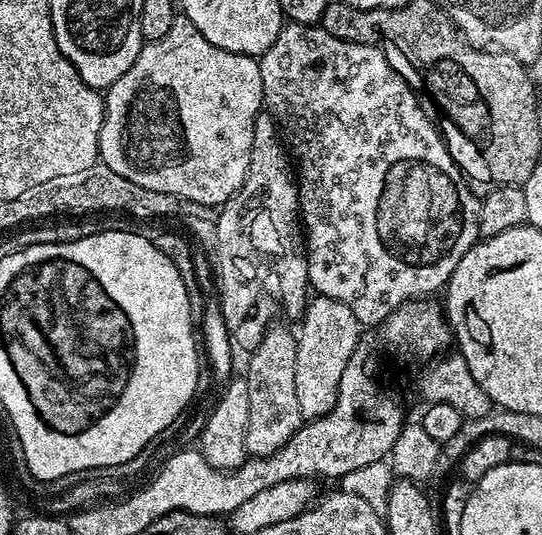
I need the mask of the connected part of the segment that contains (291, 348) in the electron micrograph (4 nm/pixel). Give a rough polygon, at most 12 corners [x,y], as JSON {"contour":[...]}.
{"contour":[[272,326],[247,364],[251,458],[303,427],[296,333]]}

